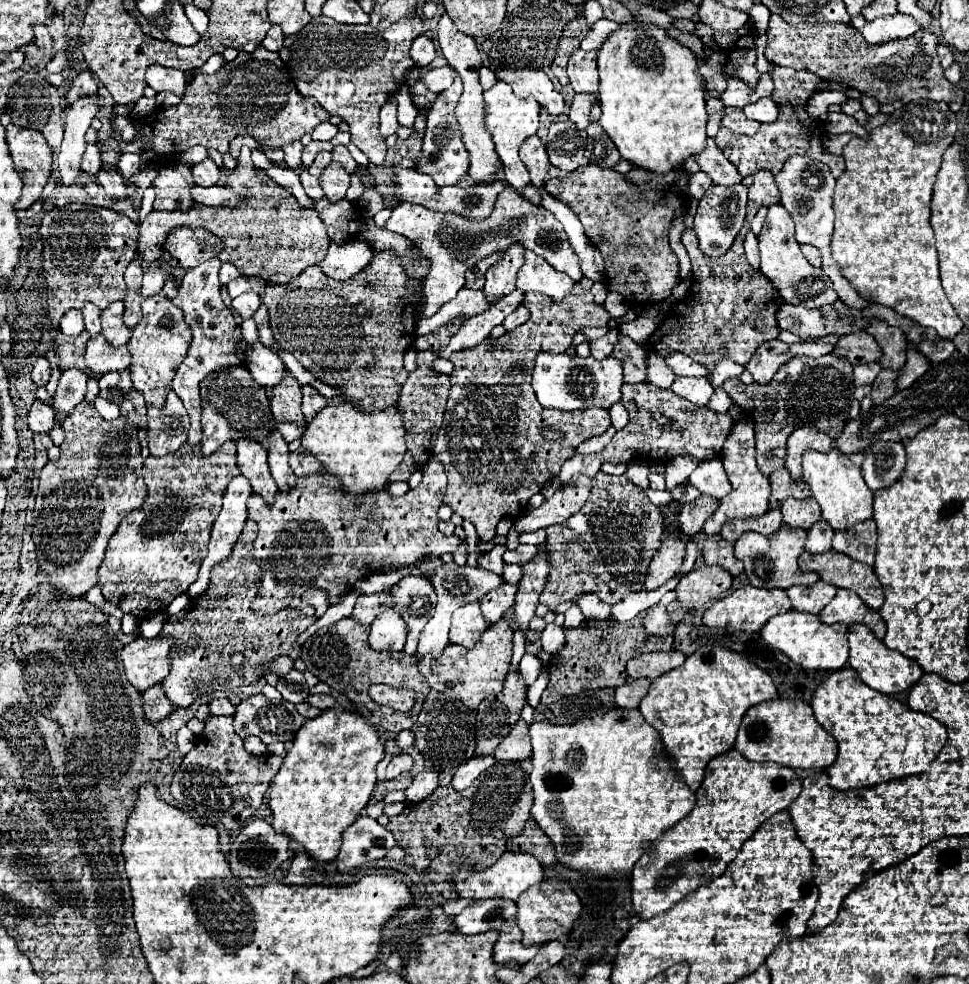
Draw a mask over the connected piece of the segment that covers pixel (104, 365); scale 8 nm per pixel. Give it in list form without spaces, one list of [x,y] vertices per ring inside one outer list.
[[[95,335],[87,343],[85,365],[93,375],[123,371],[131,365],[131,353],[127,347],[113,347],[103,335]]]

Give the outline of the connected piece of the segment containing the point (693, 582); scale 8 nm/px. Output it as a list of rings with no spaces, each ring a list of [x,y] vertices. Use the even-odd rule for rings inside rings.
[[[703,565],[681,577],[675,589],[677,601],[687,609],[703,607],[727,593],[731,589],[731,583],[733,577],[723,567]]]

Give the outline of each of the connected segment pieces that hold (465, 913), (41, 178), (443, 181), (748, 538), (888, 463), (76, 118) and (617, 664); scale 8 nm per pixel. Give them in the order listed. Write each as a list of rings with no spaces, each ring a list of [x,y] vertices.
[[[477,899],[471,901],[459,915],[455,915],[455,925],[489,925],[499,933],[493,949],[493,959],[497,963],[517,961],[527,963],[535,957],[539,945],[523,945],[521,929],[515,921],[517,905],[507,899]]]
[[[7,125],[7,145],[11,159],[23,179],[23,195],[17,209],[27,209],[37,199],[51,175],[51,149],[39,131]]]
[[[455,79],[447,91],[437,95],[435,103],[427,113],[427,129],[421,143],[421,153],[417,155],[413,165],[419,173],[429,175],[437,185],[457,185],[457,181],[469,171],[469,153],[459,137],[459,125],[453,115],[461,93],[463,93],[463,83],[461,79]]]
[[[783,525],[777,533],[765,537],[755,531],[743,533],[735,541],[735,557],[745,563],[745,575],[753,587],[763,589],[787,589],[793,585],[813,585],[819,581],[817,573],[803,573],[797,565],[797,557],[803,553],[803,545],[807,539],[805,529],[795,529],[789,525]]]
[[[873,443],[865,449],[861,473],[871,491],[893,485],[905,469],[905,449],[901,443]]]
[[[87,95],[73,101],[65,119],[65,137],[57,155],[57,171],[63,185],[73,185],[81,163],[81,155],[85,149],[85,131],[91,127],[93,117],[103,107],[103,97]]]
[[[615,619],[603,621],[583,621],[575,629],[565,629],[567,643],[565,647],[553,655],[551,663],[547,665],[549,671],[549,685],[541,697],[541,703],[555,703],[561,697],[577,695],[585,689],[603,689],[603,687],[619,687],[627,681],[625,677],[625,663],[635,655],[654,651],[670,651],[673,649],[674,634],[651,635],[645,627],[633,619],[619,623]]]

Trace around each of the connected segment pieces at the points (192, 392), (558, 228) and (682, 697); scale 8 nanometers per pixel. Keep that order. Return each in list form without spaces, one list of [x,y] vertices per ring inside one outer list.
[[[209,259],[199,267],[193,267],[187,271],[187,275],[181,279],[179,285],[179,295],[171,299],[177,307],[183,309],[185,321],[191,325],[193,331],[193,341],[187,351],[187,357],[179,365],[175,377],[173,377],[173,391],[179,395],[183,401],[189,419],[191,419],[191,429],[189,429],[189,439],[187,443],[197,445],[201,441],[203,429],[201,429],[201,396],[200,383],[215,369],[227,367],[227,365],[241,365],[245,363],[245,351],[247,343],[241,337],[241,329],[235,323],[231,311],[225,307],[221,299],[221,283],[217,279],[217,273],[221,269],[221,261]]]
[[[507,189],[497,197],[493,213],[485,221],[467,221],[467,217],[457,213],[435,213],[421,205],[399,203],[385,227],[409,237],[413,243],[417,243],[421,255],[431,261],[431,271],[421,283],[423,295],[419,299],[417,319],[427,319],[435,315],[445,303],[449,303],[465,285],[465,271],[471,265],[495,251],[507,249],[507,245],[513,245],[515,241],[547,259],[549,265],[553,265],[557,271],[567,273],[573,281],[583,279],[579,257],[571,249],[563,225],[547,209],[543,209],[541,205],[531,205],[513,189]]]
[[[699,647],[693,655],[689,655],[685,659],[683,667],[673,669],[671,673],[665,673],[663,677],[657,677],[651,683],[649,693],[643,697],[643,701],[639,705],[639,711],[643,713],[645,721],[661,733],[665,749],[667,749],[669,757],[675,761],[683,781],[689,785],[691,791],[697,791],[703,781],[707,763],[713,757],[733,749],[743,713],[749,707],[753,707],[761,701],[775,699],[775,697],[777,697],[777,689],[773,685],[773,679],[763,669],[759,669],[755,663],[745,659],[743,655],[739,655],[727,647]]]

